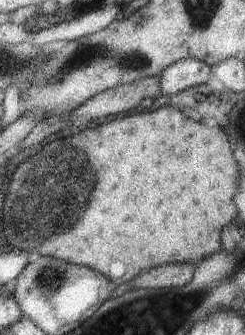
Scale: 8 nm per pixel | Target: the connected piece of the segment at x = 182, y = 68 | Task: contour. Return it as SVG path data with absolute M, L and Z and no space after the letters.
M184 57L171 63L169 67L161 69L157 76L162 95L177 94L198 83L213 81L210 66L194 57Z

